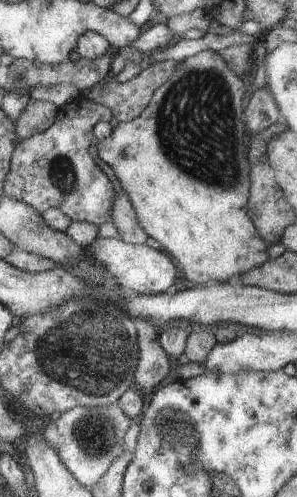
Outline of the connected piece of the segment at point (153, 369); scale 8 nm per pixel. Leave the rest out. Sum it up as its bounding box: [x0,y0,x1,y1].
[135,321,170,391]

